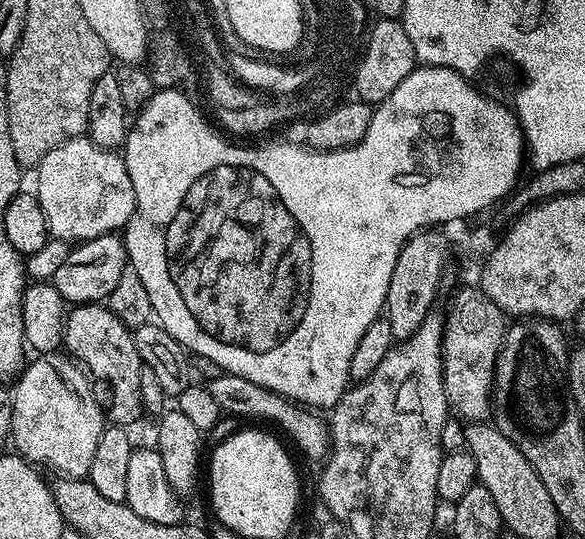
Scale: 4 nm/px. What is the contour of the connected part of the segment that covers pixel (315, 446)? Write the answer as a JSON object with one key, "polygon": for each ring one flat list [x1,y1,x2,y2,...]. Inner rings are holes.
{"polygon":[[226,372,216,373,216,378,209,382,209,389,213,392,213,400,217,400,220,411,224,415,236,414,239,418,268,418,276,422,285,433,291,434,291,438,303,449,307,458,322,459,329,450,329,430,319,418,314,418,314,413,308,412,300,405,284,398,282,394,261,388,261,384,253,384,253,380,245,380,245,376,228,374]]}

